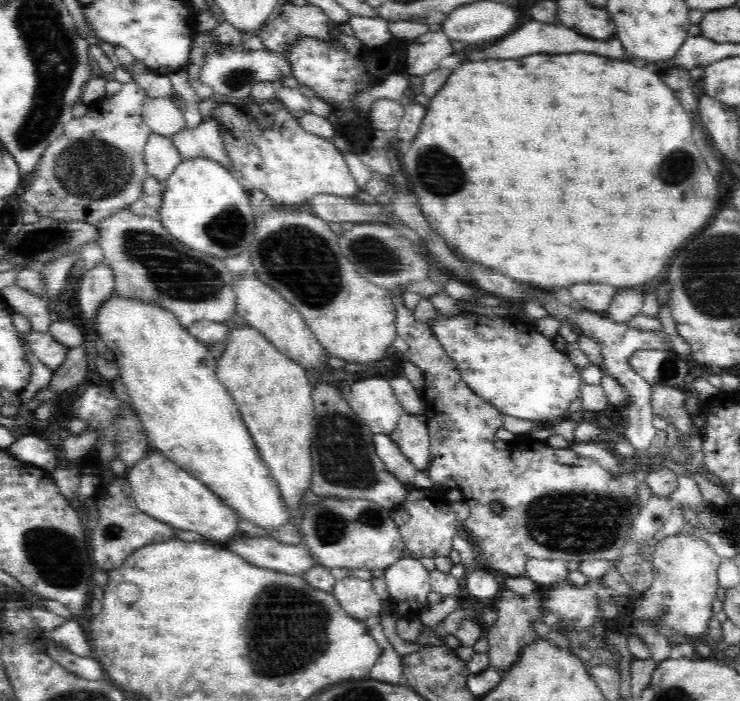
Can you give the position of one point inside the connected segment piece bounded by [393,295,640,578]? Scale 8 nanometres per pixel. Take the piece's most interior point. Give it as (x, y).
(558, 504)

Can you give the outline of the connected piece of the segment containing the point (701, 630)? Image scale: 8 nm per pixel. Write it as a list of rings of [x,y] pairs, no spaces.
[[[686,524],[685,532],[655,543],[651,555],[654,571],[652,586],[627,610],[635,618],[666,624],[686,635],[689,640],[695,640],[705,634],[713,616],[712,605],[717,599],[715,594],[719,587],[717,570],[723,558],[708,542],[696,537],[690,530],[694,530],[694,527]]]

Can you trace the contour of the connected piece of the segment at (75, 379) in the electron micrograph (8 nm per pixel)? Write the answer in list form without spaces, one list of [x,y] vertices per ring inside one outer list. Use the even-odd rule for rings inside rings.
[[[84,346],[69,348],[66,361],[53,372],[48,382],[49,388],[55,394],[60,394],[71,386],[82,383],[86,379],[86,370],[88,370],[88,364]]]

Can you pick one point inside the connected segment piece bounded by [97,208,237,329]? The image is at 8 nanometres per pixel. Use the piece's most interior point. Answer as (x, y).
(149, 265)

